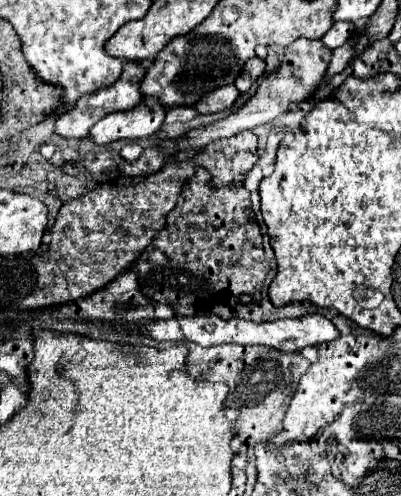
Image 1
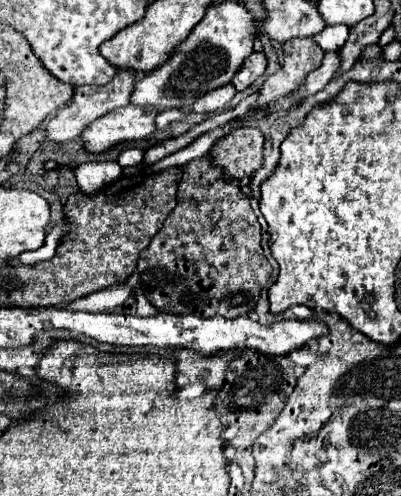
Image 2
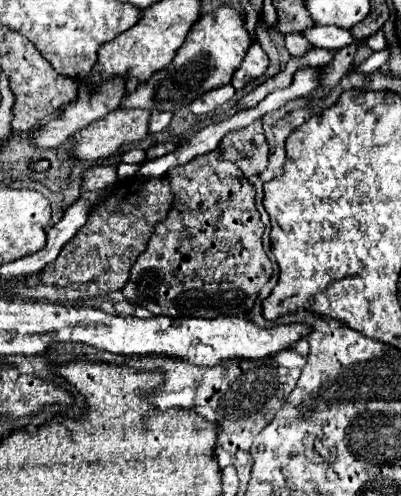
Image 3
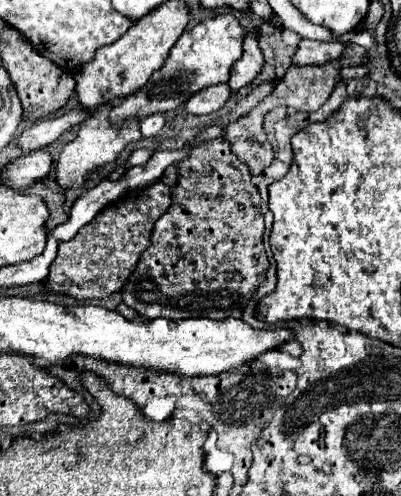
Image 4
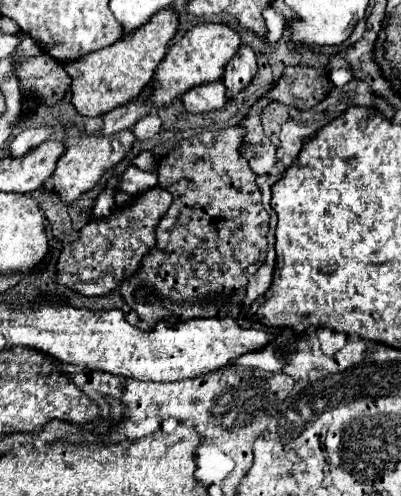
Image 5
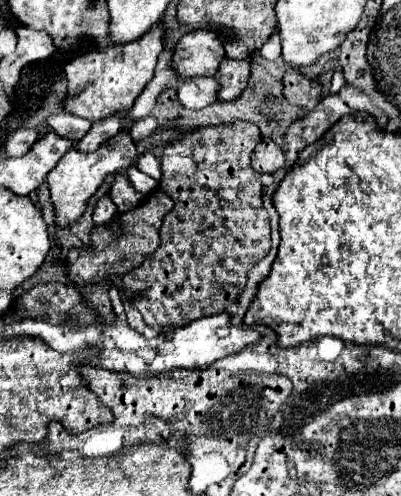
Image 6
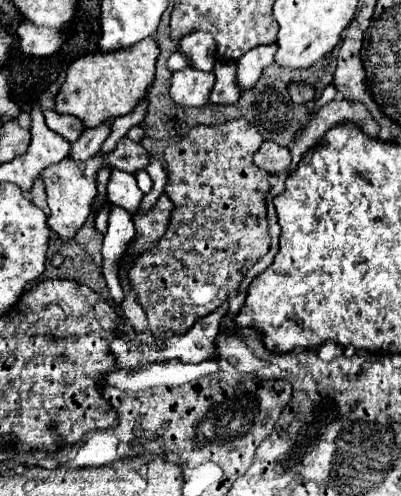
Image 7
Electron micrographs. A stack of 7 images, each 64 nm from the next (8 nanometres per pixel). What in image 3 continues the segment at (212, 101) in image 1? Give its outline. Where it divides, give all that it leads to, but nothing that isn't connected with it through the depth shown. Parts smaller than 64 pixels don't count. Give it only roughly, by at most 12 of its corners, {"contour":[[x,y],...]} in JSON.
{"contour":[[232,84],[192,100],[192,114],[208,114],[234,96]]}

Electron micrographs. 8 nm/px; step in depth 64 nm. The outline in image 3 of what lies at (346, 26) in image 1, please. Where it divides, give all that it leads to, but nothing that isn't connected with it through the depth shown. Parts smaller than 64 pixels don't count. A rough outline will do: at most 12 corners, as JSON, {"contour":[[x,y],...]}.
{"contour":[[312,26],[302,36],[312,46],[338,50],[354,42],[350,30]]}

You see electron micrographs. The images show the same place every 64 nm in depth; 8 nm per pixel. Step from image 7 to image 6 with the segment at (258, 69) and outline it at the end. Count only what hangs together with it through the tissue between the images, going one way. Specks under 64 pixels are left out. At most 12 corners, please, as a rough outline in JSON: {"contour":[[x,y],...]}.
{"contour":[[278,32],[260,48],[264,60],[280,58]]}

